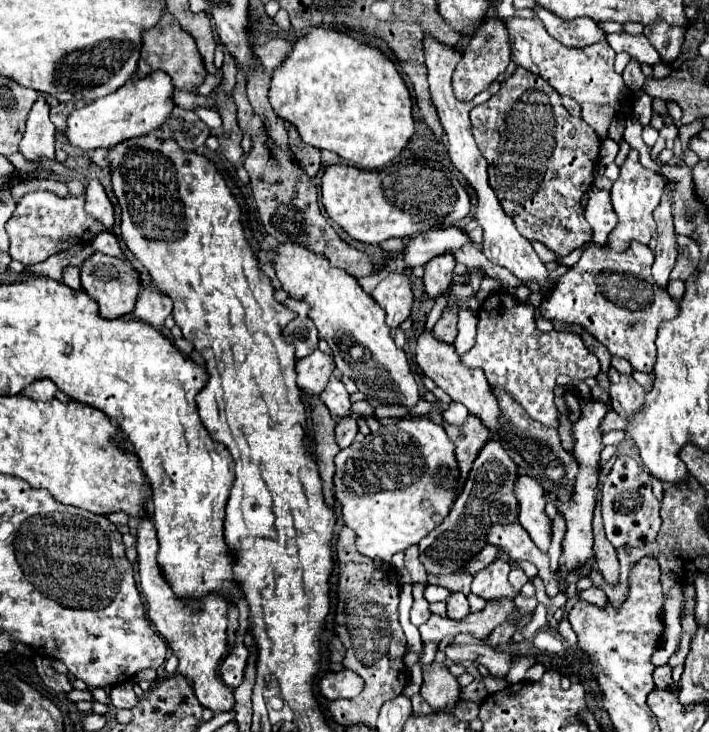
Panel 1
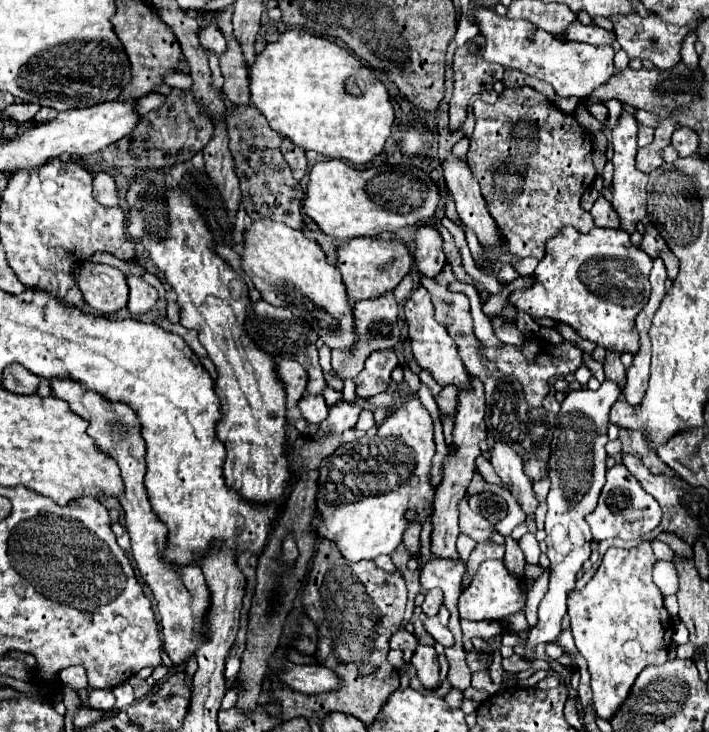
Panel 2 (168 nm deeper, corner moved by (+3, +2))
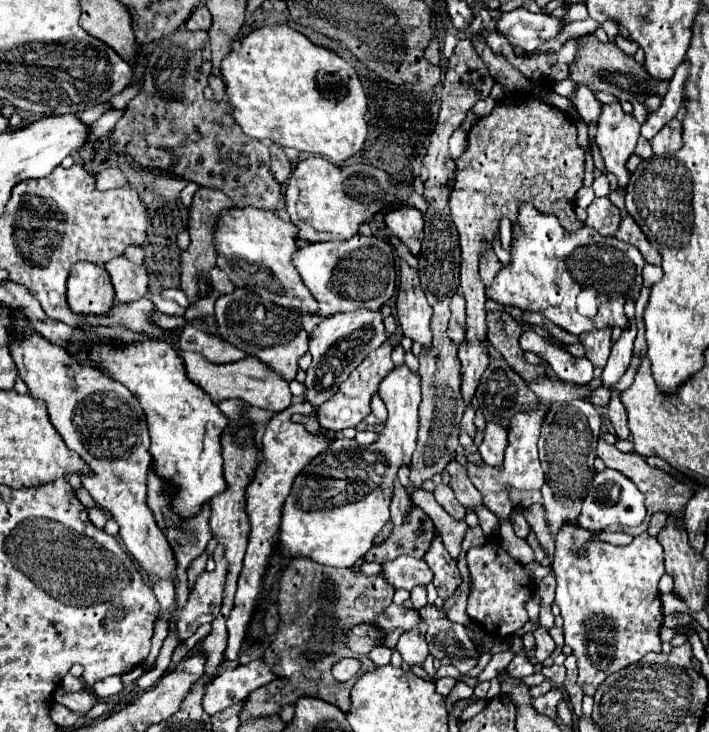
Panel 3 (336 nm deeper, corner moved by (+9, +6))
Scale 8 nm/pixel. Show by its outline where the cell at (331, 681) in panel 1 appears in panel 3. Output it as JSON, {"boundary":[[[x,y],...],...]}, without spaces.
{"boundary":[[[252,660],[246,666],[238,666],[234,670],[222,670],[212,684],[204,690],[202,708],[208,716],[222,712],[224,708],[244,700],[252,690],[268,684],[276,676],[264,664],[264,660]]]}

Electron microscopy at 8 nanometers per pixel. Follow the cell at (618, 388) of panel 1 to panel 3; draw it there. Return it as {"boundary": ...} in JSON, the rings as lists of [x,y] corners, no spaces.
{"boundary":[[[602,328],[602,330],[592,330],[592,332],[586,332],[584,336],[580,336],[580,342],[586,350],[586,358],[594,366],[604,368],[604,364],[610,356],[610,346],[612,346],[610,332],[612,332],[612,328]]]}

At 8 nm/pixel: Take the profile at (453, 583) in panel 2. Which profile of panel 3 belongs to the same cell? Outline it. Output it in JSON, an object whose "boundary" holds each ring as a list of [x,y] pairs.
{"boundary":[[[398,556],[396,560],[384,562],[382,576],[394,590],[412,590],[418,584],[426,586],[432,582],[432,570],[428,568],[428,564],[412,556]]]}

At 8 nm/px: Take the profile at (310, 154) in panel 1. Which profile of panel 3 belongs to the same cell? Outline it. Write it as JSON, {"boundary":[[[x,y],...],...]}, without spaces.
{"boundary":[[[270,144],[268,150],[270,150],[270,168],[272,168],[272,176],[274,176],[276,182],[284,184],[284,182],[290,178],[290,174],[292,174],[292,164],[290,164],[290,160],[286,158],[286,154],[282,152],[280,146]]]}

